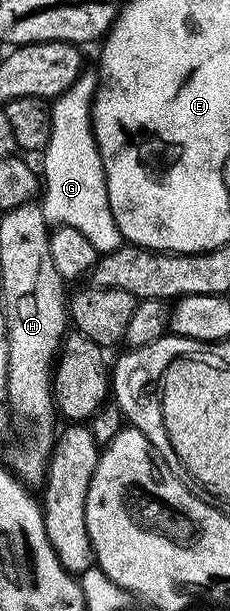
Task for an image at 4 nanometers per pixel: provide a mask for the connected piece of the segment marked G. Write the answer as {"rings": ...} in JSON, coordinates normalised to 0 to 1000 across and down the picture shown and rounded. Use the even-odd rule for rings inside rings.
{"rings":[[[313,149],[243,157],[217,175],[222,208],[209,234],[183,245],[183,344],[191,360],[230,373],[317,372],[409,401],[426,414],[509,411],[530,386],[470,334],[470,298],[452,265],[400,218],[400,162],[374,159],[348,175],[296,169],[322,159]]]}

